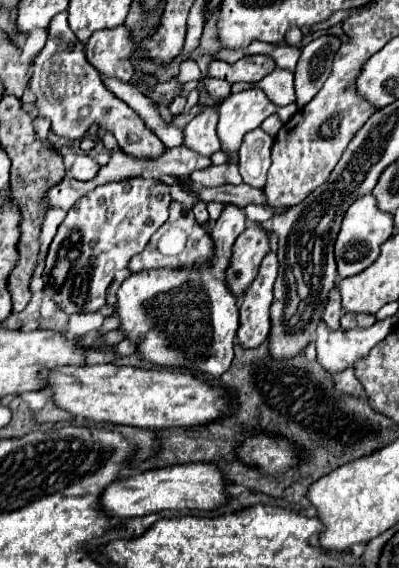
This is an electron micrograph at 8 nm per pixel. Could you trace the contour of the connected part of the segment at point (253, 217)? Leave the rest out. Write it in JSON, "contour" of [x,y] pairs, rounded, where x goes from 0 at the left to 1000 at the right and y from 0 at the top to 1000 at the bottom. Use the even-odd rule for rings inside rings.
{"contour":[[[624,359],[612,366],[612,371],[619,386],[624,386],[629,391],[659,393],[677,387],[687,377],[712,373],[717,366],[722,364],[692,366],[677,363]]]}

